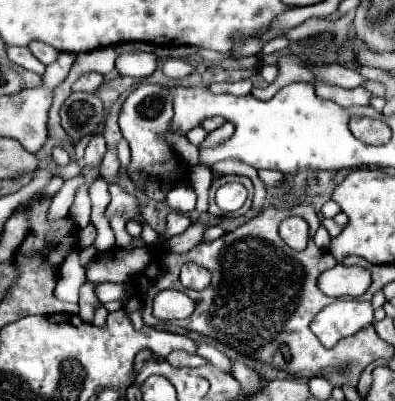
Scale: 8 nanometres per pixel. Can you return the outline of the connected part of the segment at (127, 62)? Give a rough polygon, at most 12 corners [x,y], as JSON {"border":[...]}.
{"border":[[125,52],[117,60],[123,76],[151,76],[157,56]]}

